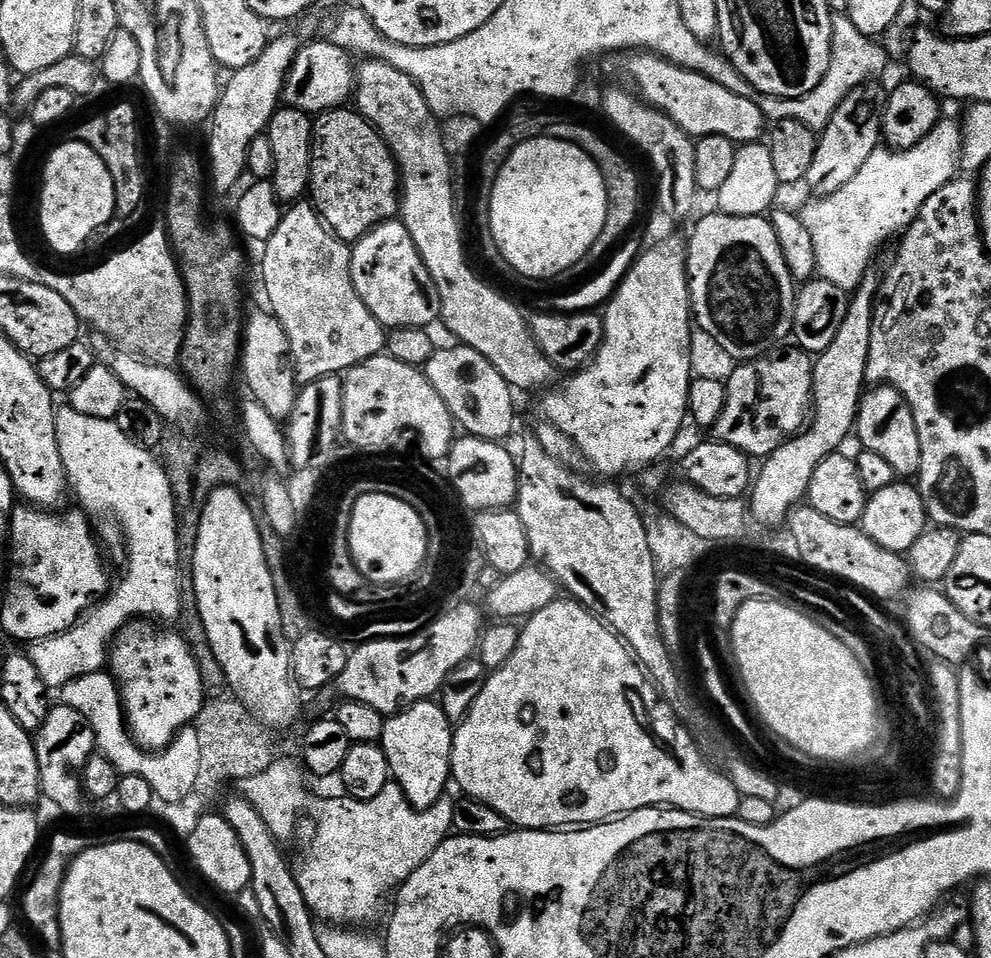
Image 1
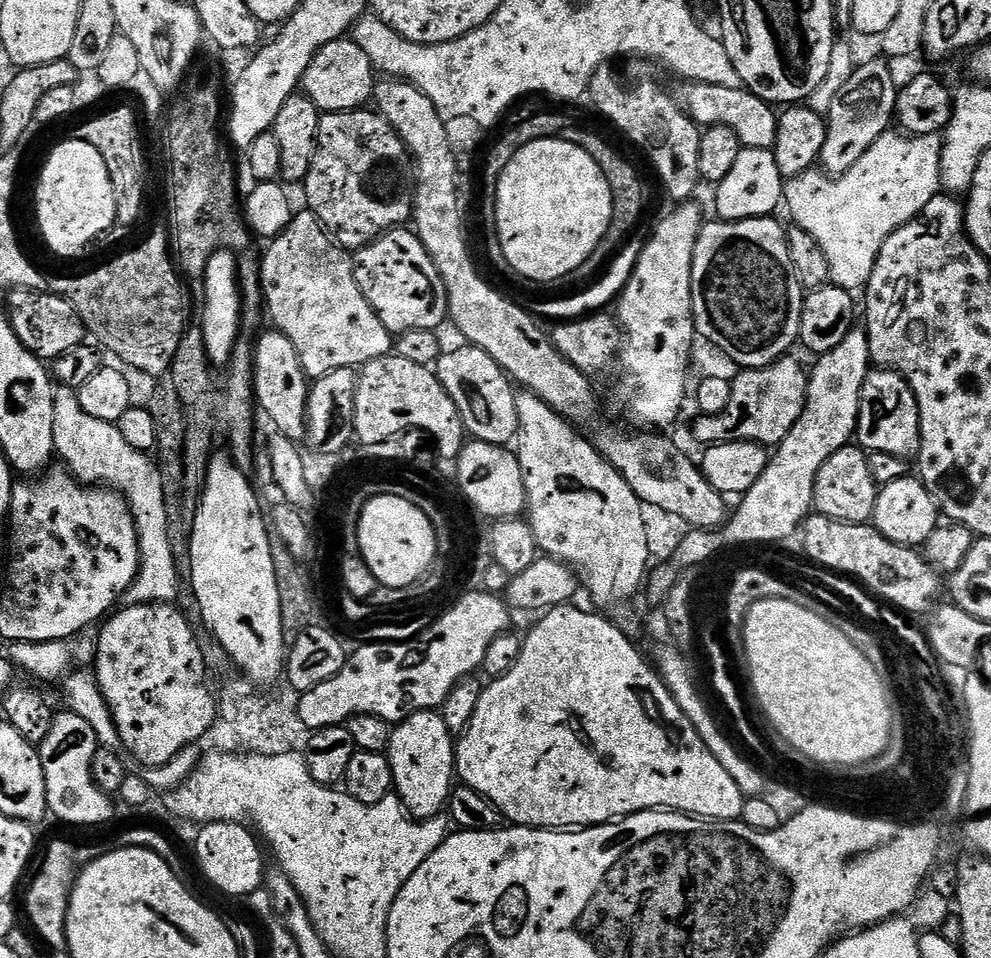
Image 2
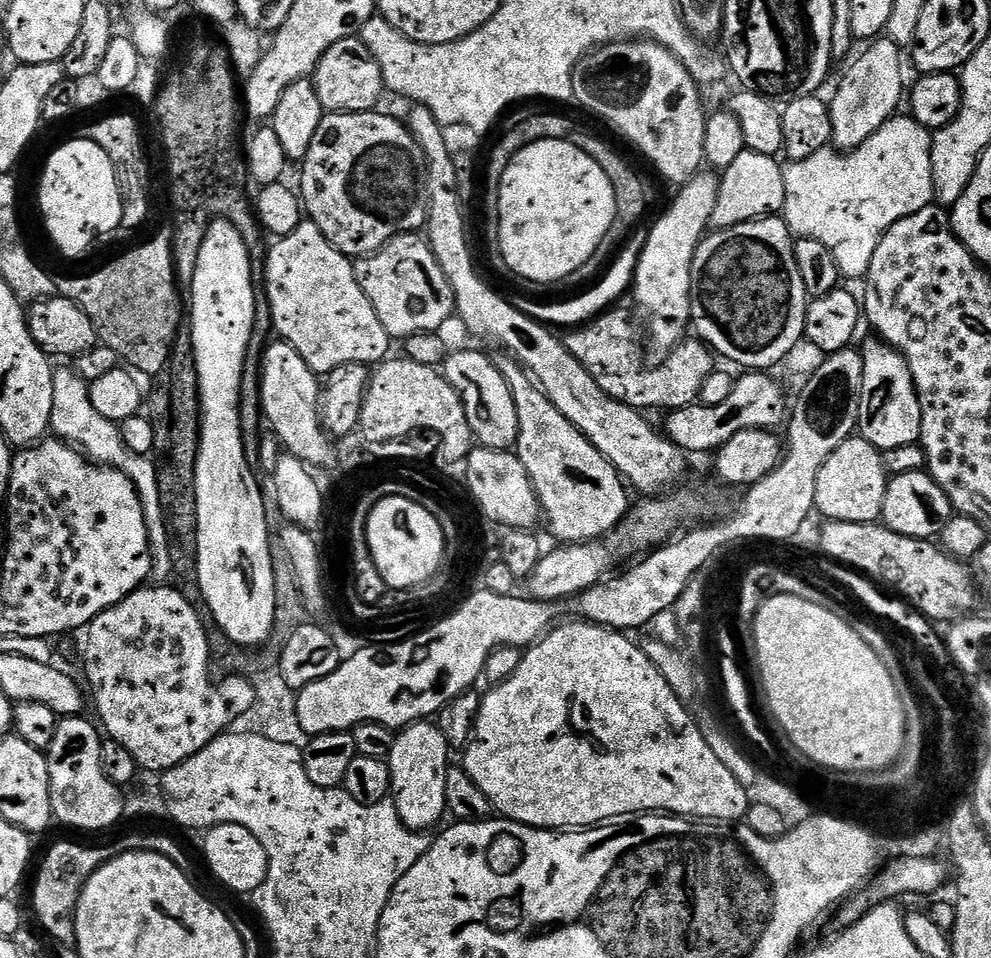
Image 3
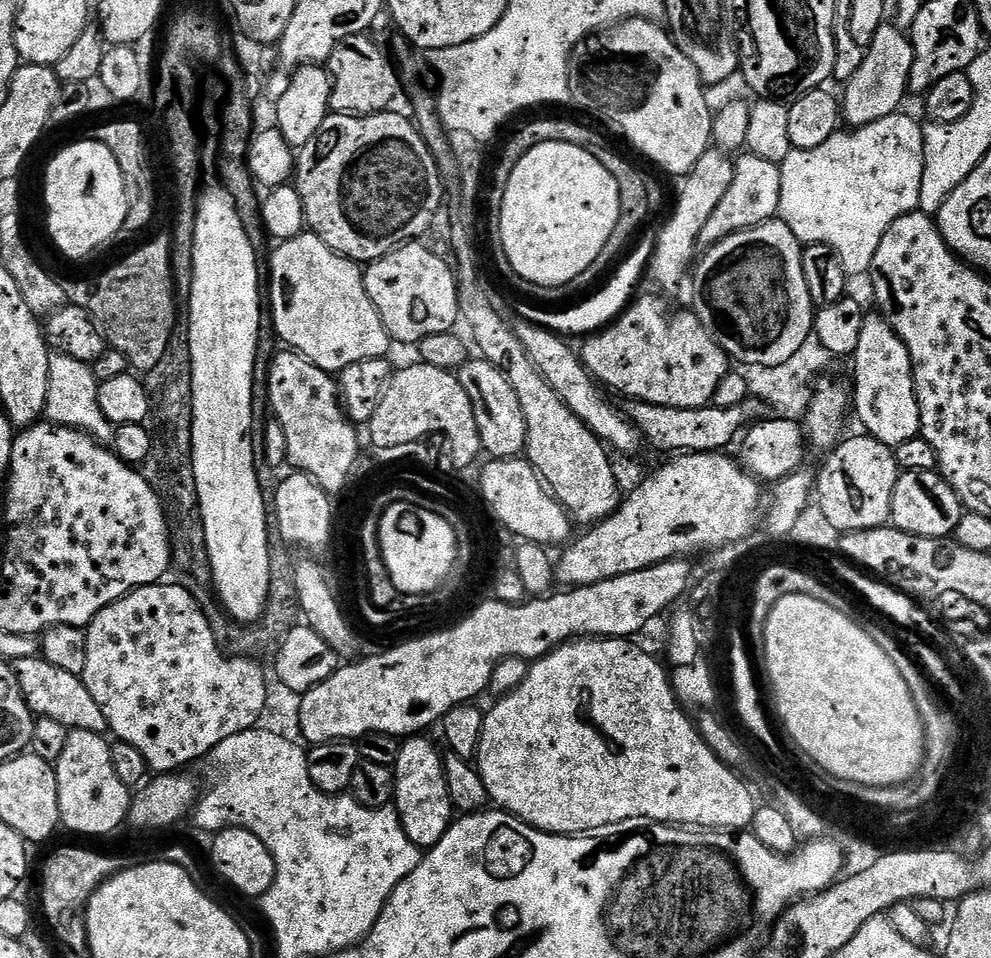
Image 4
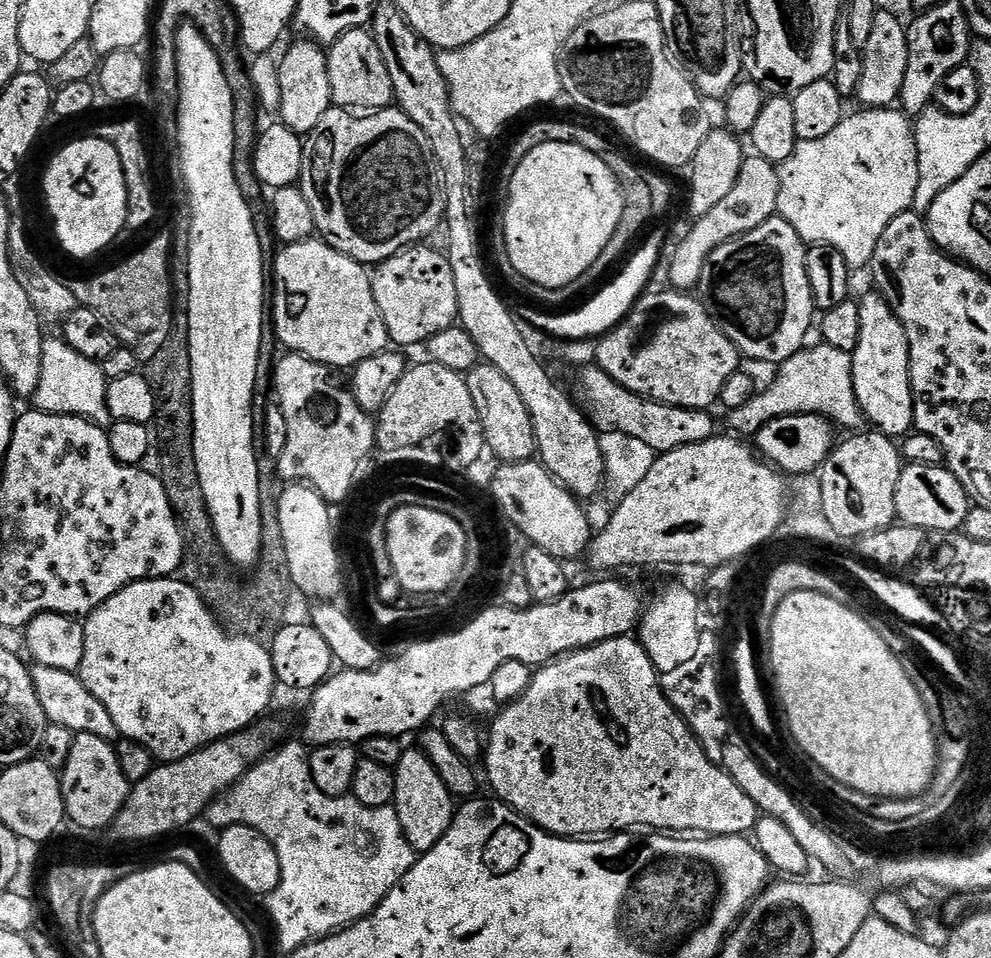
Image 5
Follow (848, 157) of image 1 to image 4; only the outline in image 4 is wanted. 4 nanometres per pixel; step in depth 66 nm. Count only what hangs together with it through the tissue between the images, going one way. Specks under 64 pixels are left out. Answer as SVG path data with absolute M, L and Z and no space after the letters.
M885 22L874 34L874 38L864 49L864 61L858 66L858 74L850 78L844 85L842 95L842 116L849 120L852 128L860 128L863 124L876 122L878 118L886 118L890 114L901 111L904 95L909 95L908 79L914 66L914 50L911 39L905 29L892 22Z

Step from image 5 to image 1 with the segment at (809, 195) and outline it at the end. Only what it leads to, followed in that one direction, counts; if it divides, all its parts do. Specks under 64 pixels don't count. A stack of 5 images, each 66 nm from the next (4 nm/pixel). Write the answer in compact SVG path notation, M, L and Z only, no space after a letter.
M948 118L941 119L939 124L922 138L914 146L903 150L893 150L887 146L881 146L866 158L862 170L842 186L842 190L834 190L834 194L809 199L809 204L802 208L802 215L806 222L806 230L810 230L810 239L814 242L814 250L818 254L818 266L816 271L819 279L826 282L834 282L843 292L849 294L856 291L864 277L869 275L872 259L876 251L892 236L892 215L919 216L922 206L926 206L926 198L950 181L957 179L960 168L960 153L964 151L964 134L959 123L956 124Z

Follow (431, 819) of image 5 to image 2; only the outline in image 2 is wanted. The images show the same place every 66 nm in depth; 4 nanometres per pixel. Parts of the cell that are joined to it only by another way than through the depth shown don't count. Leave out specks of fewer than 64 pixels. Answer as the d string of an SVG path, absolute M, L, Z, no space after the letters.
M439 711L415 712L401 720L392 729L386 755L392 767L395 795L400 797L408 814L417 820L441 815L454 787L456 745L454 733L448 729Z

